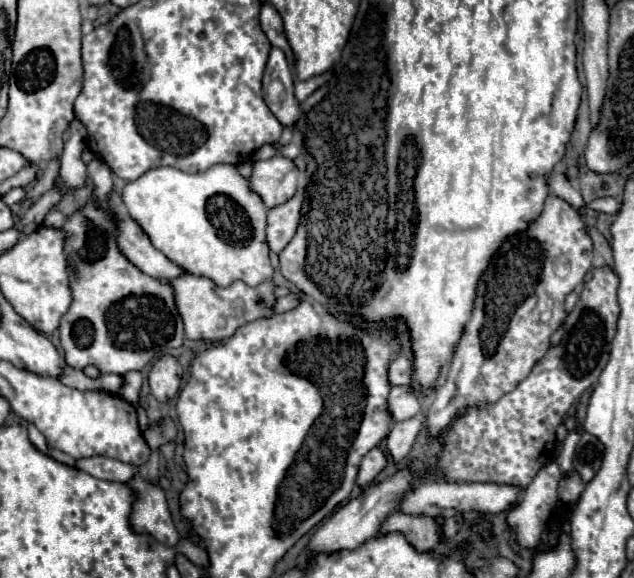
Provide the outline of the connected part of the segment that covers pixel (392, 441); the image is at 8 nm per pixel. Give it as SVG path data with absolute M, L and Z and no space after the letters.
M413 418L393 424L387 436L387 452L395 462L401 462L409 454L419 430L421 430L421 420L413 420Z

